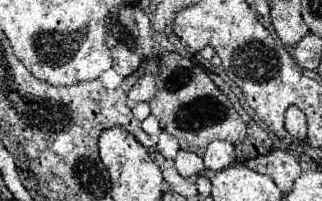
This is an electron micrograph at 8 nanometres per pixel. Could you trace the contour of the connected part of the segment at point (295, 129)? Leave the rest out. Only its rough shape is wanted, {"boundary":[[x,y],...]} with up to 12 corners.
{"boundary":[[298,107],[286,111],[286,129],[306,141],[304,113]]}

